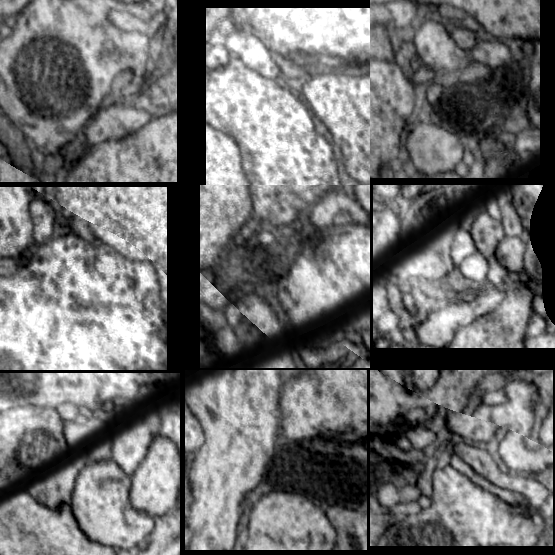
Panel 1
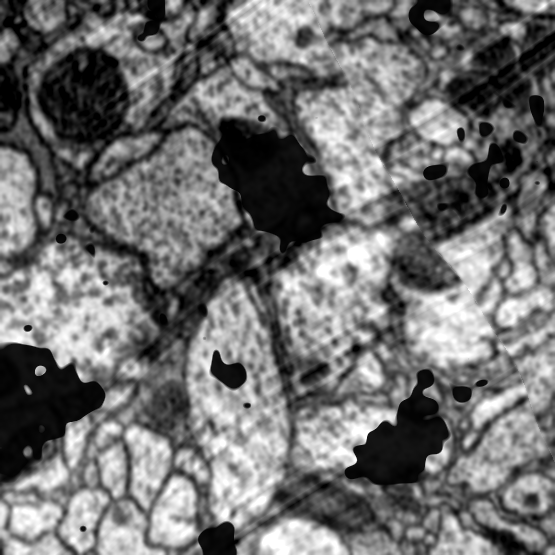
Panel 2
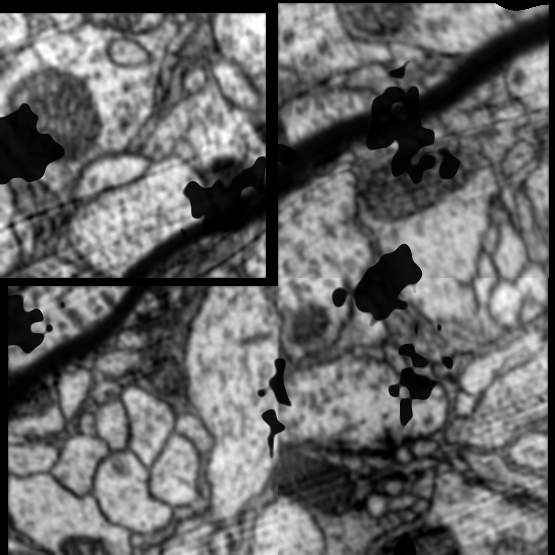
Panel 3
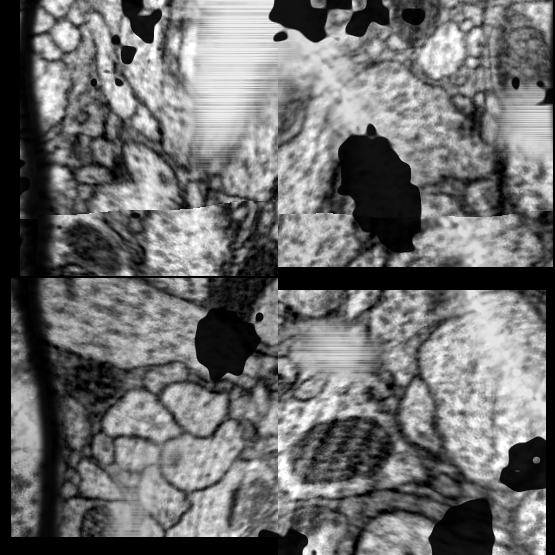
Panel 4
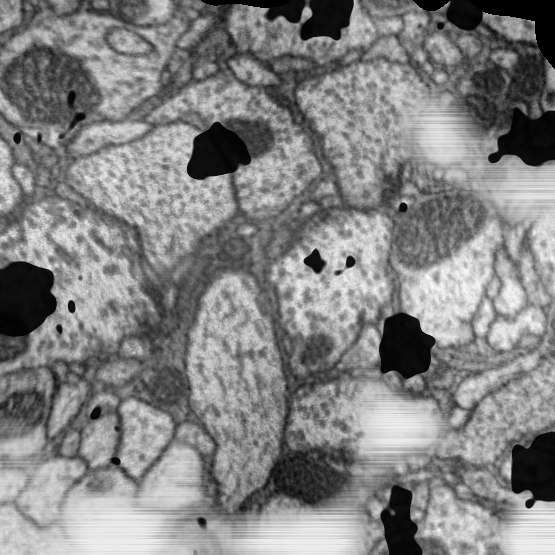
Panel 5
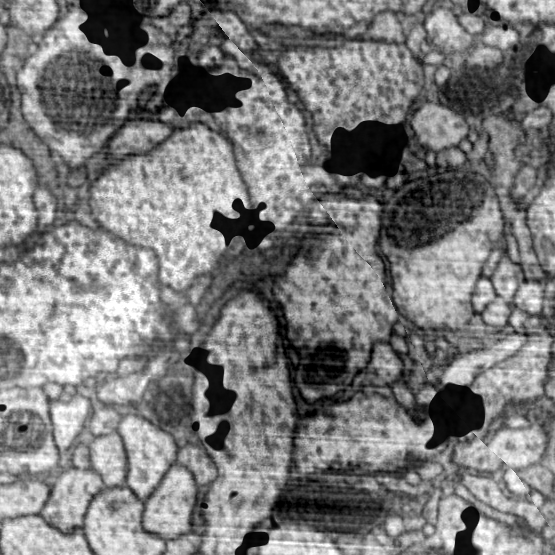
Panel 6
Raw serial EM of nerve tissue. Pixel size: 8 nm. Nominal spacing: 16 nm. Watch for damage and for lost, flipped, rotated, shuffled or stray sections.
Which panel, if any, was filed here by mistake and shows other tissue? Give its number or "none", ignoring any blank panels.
none

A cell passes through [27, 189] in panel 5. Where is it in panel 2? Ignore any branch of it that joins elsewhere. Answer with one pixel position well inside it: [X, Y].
[45, 209]

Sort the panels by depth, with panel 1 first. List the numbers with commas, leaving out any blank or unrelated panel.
1, 6, 4, 3, 5, 2

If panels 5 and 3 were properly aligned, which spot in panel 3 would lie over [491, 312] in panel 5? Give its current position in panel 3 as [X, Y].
[490, 272]

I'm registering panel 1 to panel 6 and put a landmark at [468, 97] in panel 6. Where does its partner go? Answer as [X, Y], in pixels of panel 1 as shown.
[460, 116]

